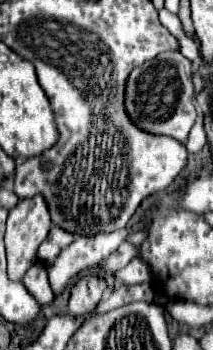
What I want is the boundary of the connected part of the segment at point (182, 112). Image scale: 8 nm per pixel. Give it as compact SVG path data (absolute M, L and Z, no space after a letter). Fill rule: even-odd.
M167 50L161 58L153 58L137 66L125 84L125 110L129 120L137 124L137 128L149 134L165 134L181 144L187 142L189 130L197 120L197 112L193 106L195 90L193 90L193 64L177 50Z

